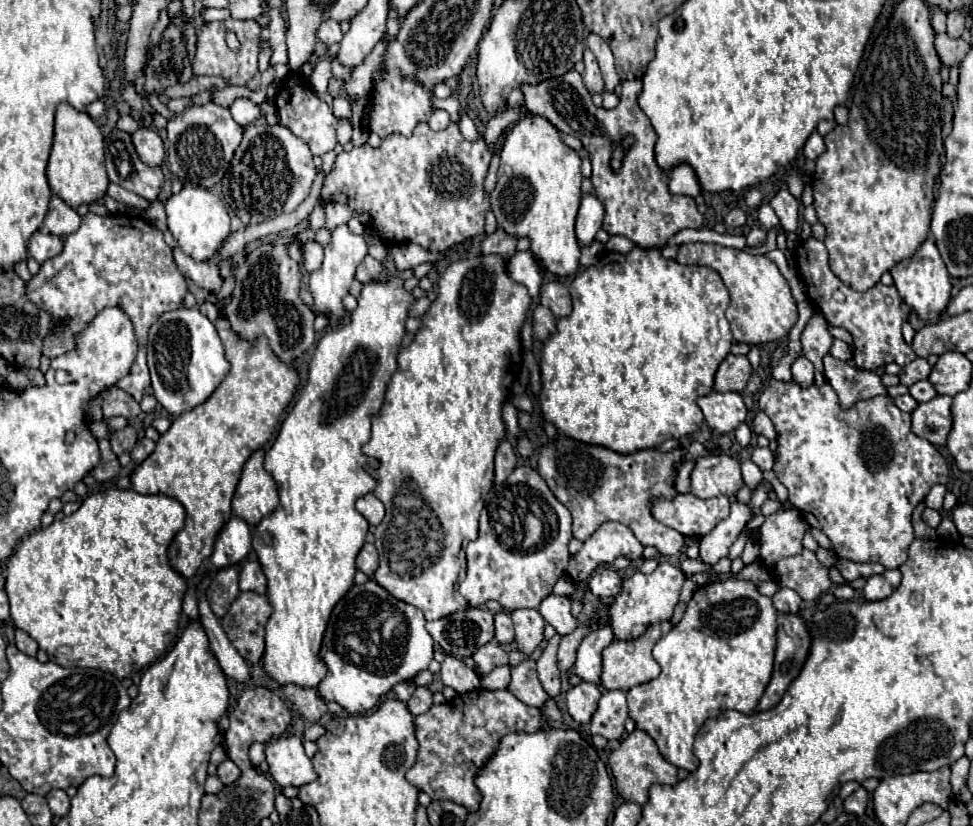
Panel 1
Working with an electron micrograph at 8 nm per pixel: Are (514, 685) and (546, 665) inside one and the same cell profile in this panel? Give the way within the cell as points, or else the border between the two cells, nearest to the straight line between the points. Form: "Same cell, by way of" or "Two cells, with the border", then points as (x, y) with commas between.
Two cells, with the border (536, 662), (536, 671), (539, 677), (539, 682), (541, 682), (543, 690), (545, 690), (545, 692), (550, 697)

